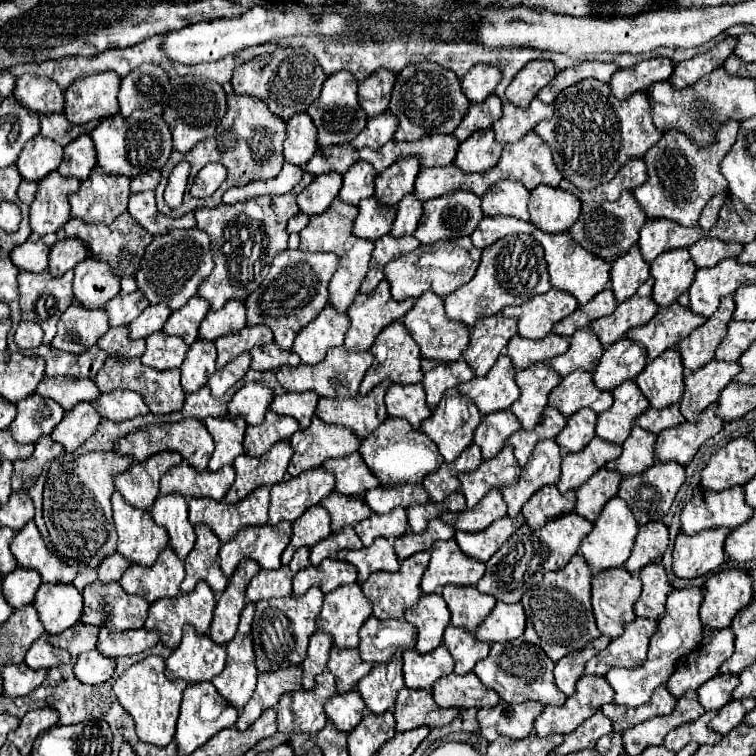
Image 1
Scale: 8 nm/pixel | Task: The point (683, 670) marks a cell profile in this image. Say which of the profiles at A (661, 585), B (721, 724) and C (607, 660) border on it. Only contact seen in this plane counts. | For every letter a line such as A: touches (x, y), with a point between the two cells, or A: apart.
A: apart
B: apart
C: apart

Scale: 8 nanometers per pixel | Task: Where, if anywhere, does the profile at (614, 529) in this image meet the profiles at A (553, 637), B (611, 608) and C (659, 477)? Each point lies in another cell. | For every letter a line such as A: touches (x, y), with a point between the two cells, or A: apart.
A: touches (587, 562)
B: touches (608, 568)
C: touches (629, 508)

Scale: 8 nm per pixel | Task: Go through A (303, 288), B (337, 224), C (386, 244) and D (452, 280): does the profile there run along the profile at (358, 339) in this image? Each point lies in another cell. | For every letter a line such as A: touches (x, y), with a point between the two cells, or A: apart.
A: apart
B: touches (352, 304)
C: touches (373, 289)
D: touches (393, 297)

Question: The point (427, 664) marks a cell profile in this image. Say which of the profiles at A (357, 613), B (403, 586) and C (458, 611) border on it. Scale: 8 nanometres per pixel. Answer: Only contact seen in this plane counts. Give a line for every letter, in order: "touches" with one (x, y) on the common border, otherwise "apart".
A: apart
B: apart
C: apart

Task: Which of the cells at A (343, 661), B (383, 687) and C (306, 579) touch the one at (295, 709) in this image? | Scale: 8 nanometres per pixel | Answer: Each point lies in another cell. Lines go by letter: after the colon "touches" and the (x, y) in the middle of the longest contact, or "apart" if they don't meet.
A: touches (334, 678)
B: apart
C: apart

